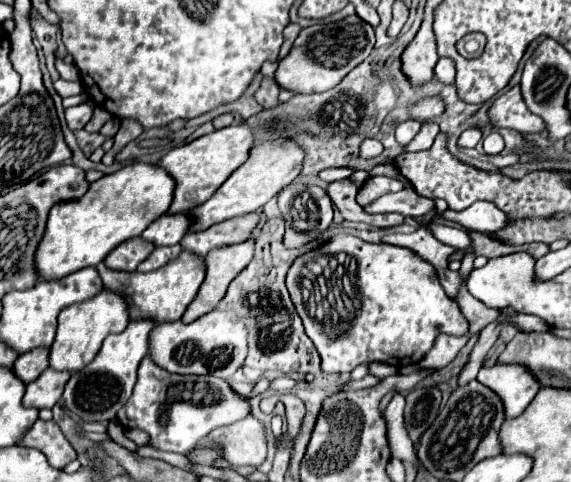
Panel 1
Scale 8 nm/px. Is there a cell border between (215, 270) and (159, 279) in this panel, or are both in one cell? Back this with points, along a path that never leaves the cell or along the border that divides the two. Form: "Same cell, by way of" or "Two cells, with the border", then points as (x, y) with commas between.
Two cells, with the border (182, 319), (186, 308), (194, 300), (204, 281), (206, 271), (204, 259)

